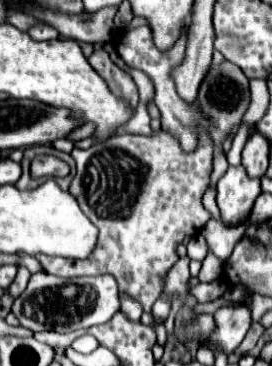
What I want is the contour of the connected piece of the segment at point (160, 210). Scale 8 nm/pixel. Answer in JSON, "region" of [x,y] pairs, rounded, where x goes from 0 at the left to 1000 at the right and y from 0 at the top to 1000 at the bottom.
{"region":[[[717,344],[717,350],[732,366],[732,388],[710,415],[673,415],[658,383],[607,355],[563,361],[555,372],[430,366],[423,377],[357,388],[320,410],[268,404],[261,426],[283,448],[283,475],[254,508],[254,525],[283,541],[298,574],[327,590],[327,601],[364,623],[364,667],[349,689],[313,710],[151,694],[136,710],[151,716],[158,738],[232,760],[408,749],[423,754],[445,803],[496,814],[526,836],[526,852],[555,852],[563,825],[592,803],[592,760],[658,710],[651,672],[673,667],[680,650],[717,645],[739,628],[739,617],[754,617],[761,601],[776,596],[776,585],[739,557],[739,536],[761,514],[761,492],[776,470],[783,393],[761,377],[746,344]]]}

